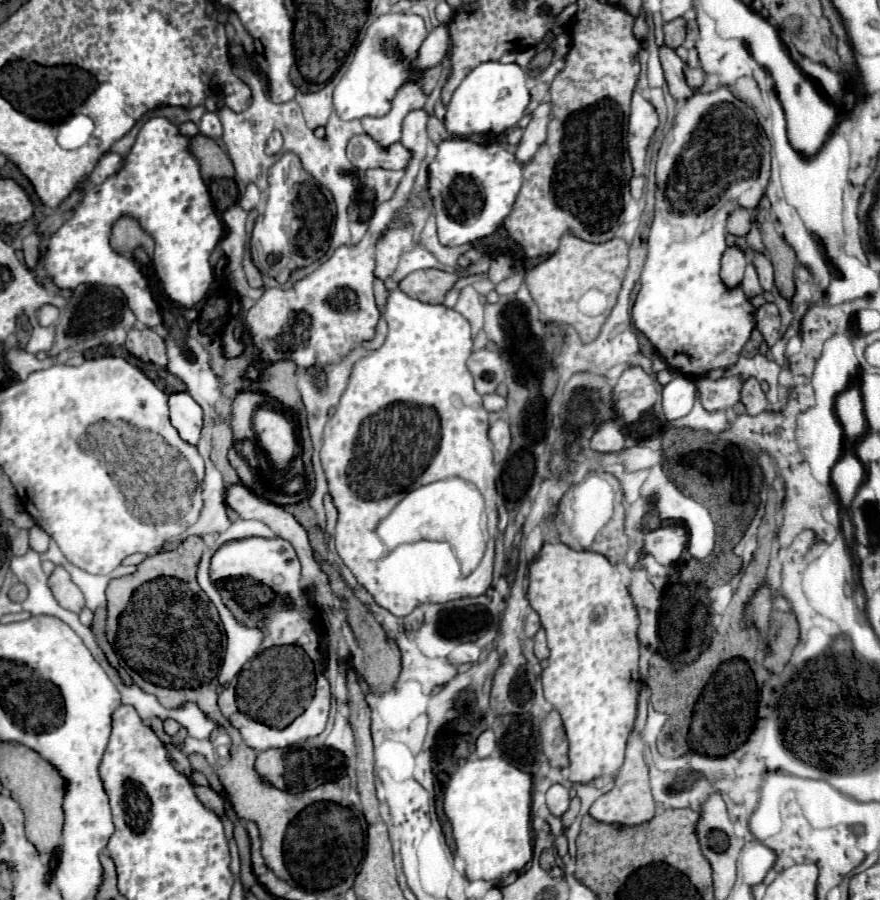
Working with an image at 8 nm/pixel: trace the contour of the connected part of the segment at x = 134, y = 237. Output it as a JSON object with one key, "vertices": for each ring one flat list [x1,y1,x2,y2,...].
{"vertices":[[121,216,115,224,113,224,113,234,111,234,111,246,117,252,127,252,133,250,137,246,145,248,145,252,151,256,153,254,153,240,149,232,143,232,141,224,131,218,131,216]]}

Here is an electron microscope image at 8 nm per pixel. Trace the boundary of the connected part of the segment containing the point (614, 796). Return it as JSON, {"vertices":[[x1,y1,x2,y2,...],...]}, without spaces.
{"vertices":[[643,686,641,696,639,696,637,722,635,722,633,734,629,738,625,764,621,766,621,770,619,770,619,774,615,778,615,788,611,792,603,794,589,810,589,814,599,822,615,822,615,824,633,826,633,824,643,824,643,822,647,822,647,820,651,820,655,816,657,808,655,808,651,788,649,788,649,772,647,772,647,764,643,760,643,742,641,742,641,730,643,730,645,718,647,718,647,700,649,700,649,690,647,690,647,686]]}

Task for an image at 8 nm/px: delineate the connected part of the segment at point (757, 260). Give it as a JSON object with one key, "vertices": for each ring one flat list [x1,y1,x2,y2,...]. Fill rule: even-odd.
{"vertices":[[751,252,751,262,757,268,763,290,771,290,773,288,773,266,771,266,769,256,763,252]]}

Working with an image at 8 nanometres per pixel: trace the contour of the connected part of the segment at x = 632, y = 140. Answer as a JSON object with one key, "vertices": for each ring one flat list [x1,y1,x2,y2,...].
{"vertices":[[633,92,627,129,627,151,631,154,635,176,643,174,649,140,657,128,657,112,649,100]]}

